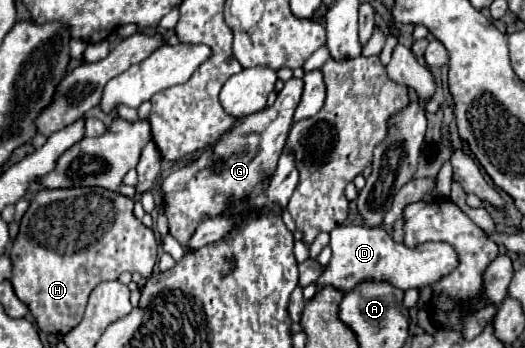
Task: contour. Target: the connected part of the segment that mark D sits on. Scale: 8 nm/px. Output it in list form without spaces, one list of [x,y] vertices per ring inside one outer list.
[[[337,226],[331,232],[333,248],[331,262],[327,264],[325,272],[317,280],[317,288],[335,286],[343,292],[355,290],[357,284],[375,280],[375,282],[389,282],[395,288],[409,290],[409,288],[423,288],[437,282],[443,274],[449,274],[457,266],[457,254],[453,246],[445,242],[425,242],[417,248],[407,248],[405,244],[395,244],[393,238],[383,228],[363,228],[363,226]]]

